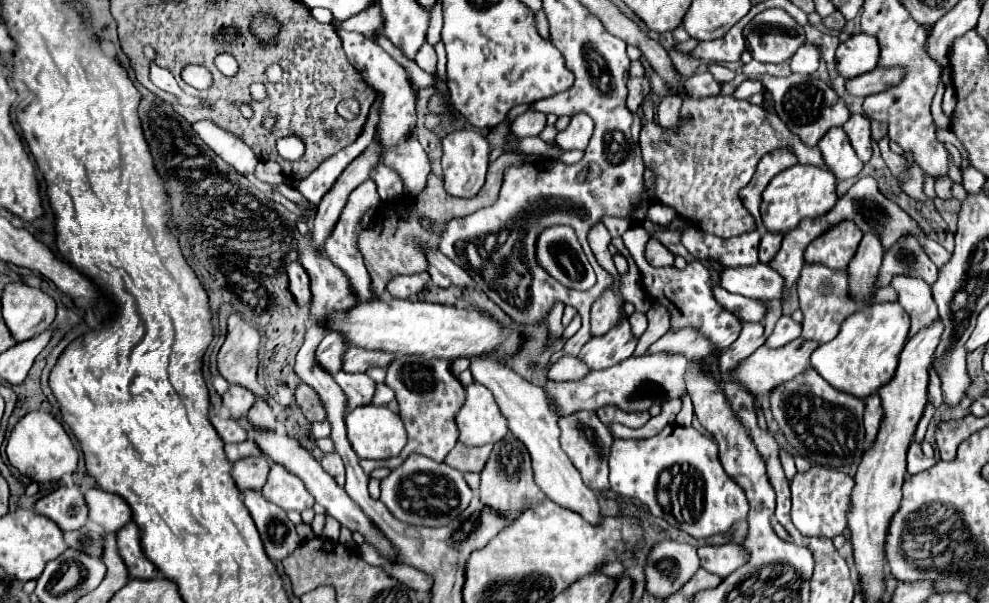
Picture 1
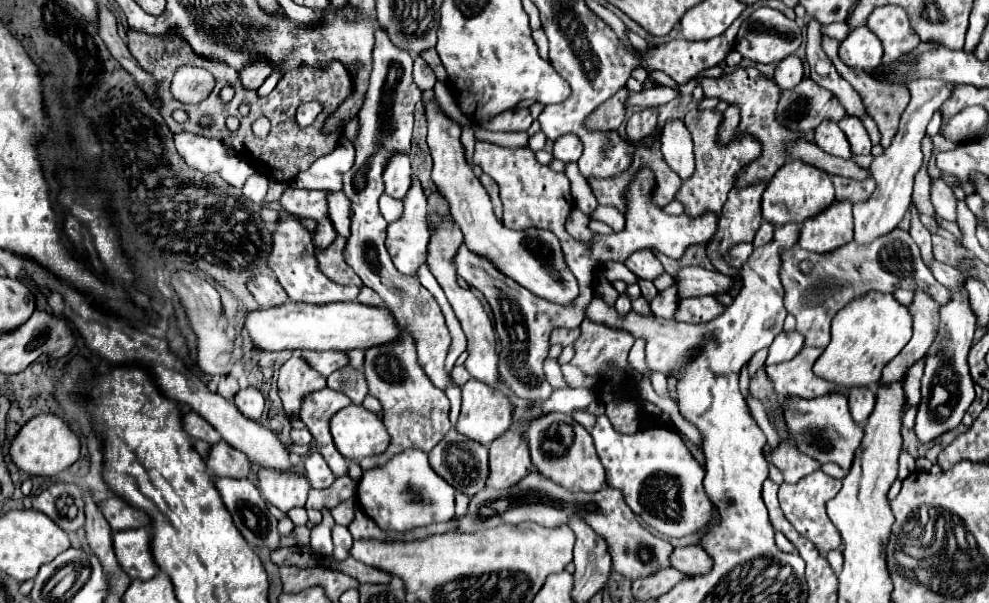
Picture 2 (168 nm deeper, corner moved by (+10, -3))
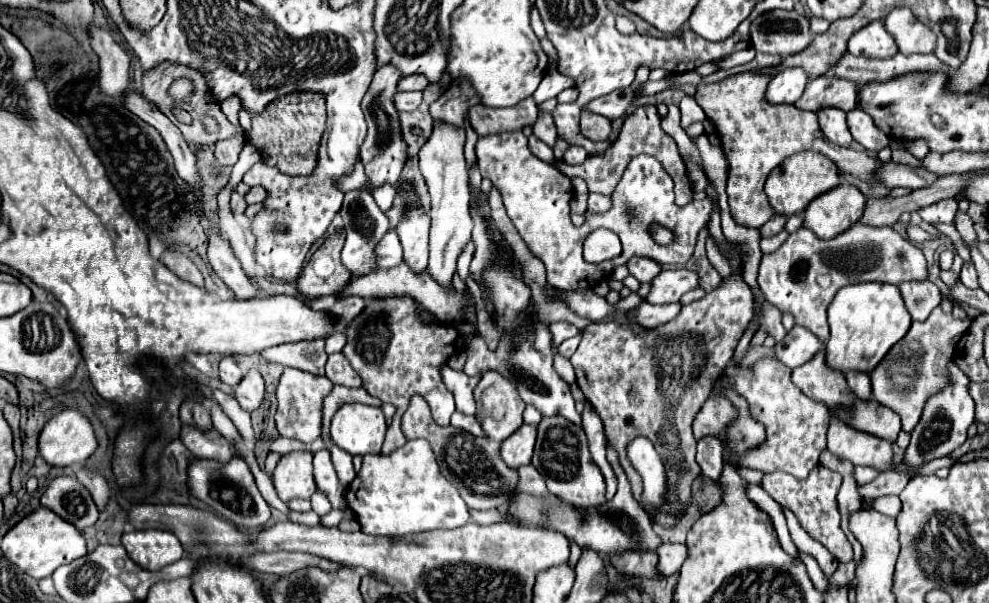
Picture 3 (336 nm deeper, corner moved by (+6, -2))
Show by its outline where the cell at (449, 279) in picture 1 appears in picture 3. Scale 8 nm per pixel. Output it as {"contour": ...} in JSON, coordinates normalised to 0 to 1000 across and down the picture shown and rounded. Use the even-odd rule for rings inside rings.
{"contour":[[[399,381],[391,385],[383,398],[379,418],[381,418],[381,444],[397,444],[397,441],[401,441],[407,431],[407,411],[405,411],[405,401],[401,395],[401,385]]]}

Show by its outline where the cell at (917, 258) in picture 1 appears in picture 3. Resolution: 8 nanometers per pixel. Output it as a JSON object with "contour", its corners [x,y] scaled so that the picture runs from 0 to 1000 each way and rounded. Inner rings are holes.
{"contour":[[[865,371],[858,385],[850,385],[842,398],[830,398],[818,378],[810,375],[788,415],[769,425],[765,458],[774,494],[790,517],[802,521],[804,537],[818,544],[832,567],[838,561],[836,507],[846,481],[869,468],[897,468],[907,474],[915,464],[937,464],[933,418],[903,378],[881,378],[873,371]]]}

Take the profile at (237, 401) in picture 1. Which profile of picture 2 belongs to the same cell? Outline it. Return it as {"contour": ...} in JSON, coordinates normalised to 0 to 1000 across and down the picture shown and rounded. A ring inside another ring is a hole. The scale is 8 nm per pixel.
{"contour":[[[236,622],[223,625],[221,645],[219,645],[219,652],[221,652],[223,658],[228,658],[230,665],[236,665],[236,658],[240,655],[240,648],[242,648],[242,638],[240,638],[240,629],[238,629]]]}

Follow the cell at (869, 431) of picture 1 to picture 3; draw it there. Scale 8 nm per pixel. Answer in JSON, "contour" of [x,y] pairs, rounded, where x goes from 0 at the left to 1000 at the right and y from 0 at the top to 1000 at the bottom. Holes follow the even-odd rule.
{"contour":[[[858,617],[854,620],[856,627],[856,637],[858,643],[873,663],[879,663],[881,660],[881,630],[879,630],[879,620],[875,617]]]}

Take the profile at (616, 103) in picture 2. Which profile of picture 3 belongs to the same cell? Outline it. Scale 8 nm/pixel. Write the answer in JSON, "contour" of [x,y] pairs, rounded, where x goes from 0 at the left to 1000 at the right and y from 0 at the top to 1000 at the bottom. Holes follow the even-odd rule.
{"contour":[[[587,186],[585,212],[592,229],[596,229],[600,235],[608,235],[608,232],[614,232],[614,226],[618,219],[618,199],[614,199],[612,192],[598,189],[598,186]]]}

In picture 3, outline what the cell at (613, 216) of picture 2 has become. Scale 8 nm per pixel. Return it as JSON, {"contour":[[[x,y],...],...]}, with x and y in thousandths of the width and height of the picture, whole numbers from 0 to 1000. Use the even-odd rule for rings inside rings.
{"contour":[[[596,322],[596,348],[598,352],[612,352],[618,345],[618,328],[608,322]]]}

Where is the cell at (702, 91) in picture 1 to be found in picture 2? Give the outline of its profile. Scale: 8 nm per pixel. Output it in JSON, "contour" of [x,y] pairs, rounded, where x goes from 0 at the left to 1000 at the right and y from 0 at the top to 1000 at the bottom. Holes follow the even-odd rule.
{"contour":[[[662,141],[654,151],[648,151],[648,154],[638,154],[636,158],[636,167],[634,167],[634,177],[636,174],[646,174],[646,177],[666,177],[666,174],[672,174],[680,164],[687,161],[687,151],[685,148],[678,148],[678,144],[672,144],[672,141]]]}

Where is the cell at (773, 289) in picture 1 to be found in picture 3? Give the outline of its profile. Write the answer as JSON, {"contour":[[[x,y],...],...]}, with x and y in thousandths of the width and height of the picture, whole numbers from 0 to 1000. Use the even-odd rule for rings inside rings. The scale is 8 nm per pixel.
{"contour":[[[670,448],[660,468],[658,481],[652,491],[656,504],[678,504],[687,501],[687,494],[705,478],[705,454],[699,448]]]}

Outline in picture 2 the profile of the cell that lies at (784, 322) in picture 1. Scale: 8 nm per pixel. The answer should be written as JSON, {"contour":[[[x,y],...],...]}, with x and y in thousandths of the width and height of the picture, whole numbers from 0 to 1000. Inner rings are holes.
{"contour":[[[790,549],[784,559],[784,566],[778,572],[776,605],[798,599],[800,592],[804,592],[812,579],[812,566],[814,559],[810,559],[810,552],[806,549]]]}

